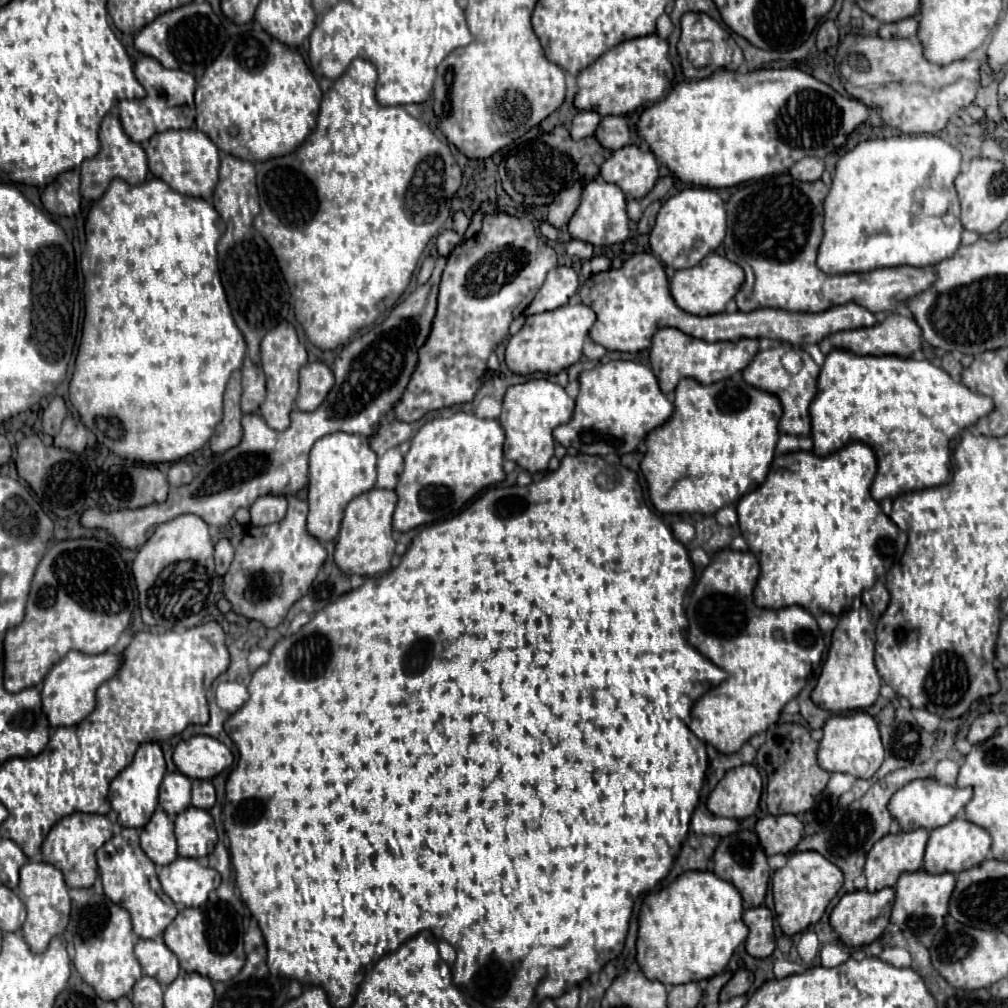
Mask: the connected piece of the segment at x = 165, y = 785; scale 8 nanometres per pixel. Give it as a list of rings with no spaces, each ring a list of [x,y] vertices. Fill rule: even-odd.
[[[178,771],[166,773],[160,785],[160,807],[174,821],[184,807],[190,807],[190,779]]]

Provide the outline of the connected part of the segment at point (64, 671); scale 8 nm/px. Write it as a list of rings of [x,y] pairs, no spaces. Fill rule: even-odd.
[[[70,651],[58,665],[50,669],[44,677],[40,697],[44,699],[44,713],[52,727],[60,725],[76,725],[80,719],[88,717],[96,707],[96,689],[108,681],[120,667],[120,653],[100,653],[100,655],[86,655],[80,651]]]

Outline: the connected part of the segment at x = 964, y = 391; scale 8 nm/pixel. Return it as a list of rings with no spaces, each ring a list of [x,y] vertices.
[[[836,349],[826,355],[816,387],[816,397],[810,403],[812,453],[826,457],[850,441],[868,445],[878,459],[878,471],[870,487],[876,501],[946,483],[950,439],[994,407],[986,395],[954,383],[944,369],[928,359],[914,357],[862,357]]]

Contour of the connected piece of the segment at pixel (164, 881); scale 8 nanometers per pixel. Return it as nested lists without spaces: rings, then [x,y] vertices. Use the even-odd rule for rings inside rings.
[[[178,857],[176,861],[160,867],[158,879],[162,891],[182,907],[200,907],[206,903],[208,893],[220,885],[218,871],[202,867],[196,859]]]

